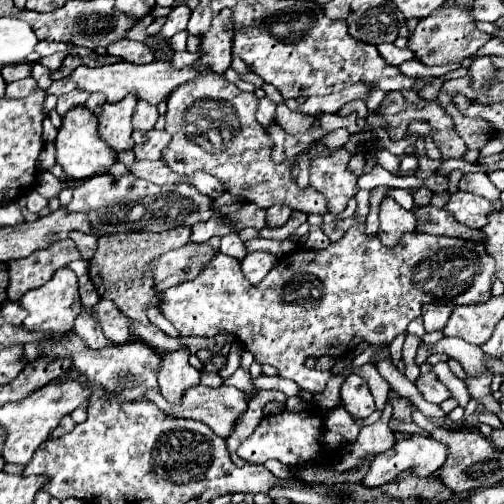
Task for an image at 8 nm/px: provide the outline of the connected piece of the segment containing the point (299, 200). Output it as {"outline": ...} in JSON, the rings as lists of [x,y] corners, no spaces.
{"outline":[[[201,60],[191,68],[199,72],[193,80],[177,86],[167,98],[167,126],[171,144],[163,150],[163,160],[181,176],[197,170],[217,176],[225,190],[269,208],[277,202],[307,214],[325,214],[327,202],[313,188],[301,190],[291,180],[291,162],[273,164],[271,146],[263,126],[255,120],[255,94],[243,92],[231,84],[223,74],[213,72]]]}

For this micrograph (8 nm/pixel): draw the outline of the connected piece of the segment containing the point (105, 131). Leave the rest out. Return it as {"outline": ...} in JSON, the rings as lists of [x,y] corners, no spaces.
{"outline":[[[131,94],[115,104],[105,104],[103,112],[99,116],[99,132],[101,138],[115,150],[131,150],[133,148],[133,140],[131,140],[131,118],[133,118],[133,110],[137,106],[137,96]]]}

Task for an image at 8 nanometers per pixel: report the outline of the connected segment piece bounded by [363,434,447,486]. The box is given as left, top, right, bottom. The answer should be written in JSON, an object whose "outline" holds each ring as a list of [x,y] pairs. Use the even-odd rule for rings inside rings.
{"outline":[[[411,434],[387,452],[377,454],[363,482],[365,486],[381,486],[393,482],[393,478],[407,468],[413,468],[413,474],[417,476],[431,476],[445,460],[447,446],[443,442],[437,442],[431,436]]]}

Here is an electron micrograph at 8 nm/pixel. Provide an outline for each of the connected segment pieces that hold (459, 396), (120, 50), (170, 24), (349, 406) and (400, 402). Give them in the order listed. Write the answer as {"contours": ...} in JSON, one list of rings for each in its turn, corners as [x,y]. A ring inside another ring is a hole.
{"contours":[[[[439,362],[439,364],[435,364],[431,370],[435,370],[437,378],[451,390],[451,394],[453,394],[453,398],[459,402],[459,406],[465,408],[467,402],[471,400],[471,394],[469,394],[469,390],[467,390],[465,382],[459,380],[459,378],[449,370],[447,362]]],[[[119,40],[119,42],[113,42],[111,46],[107,46],[107,54],[121,56],[123,60],[133,62],[133,64],[149,64],[149,62],[153,62],[153,52],[143,42]]],[[[181,4],[181,6],[173,8],[173,12],[167,16],[165,26],[161,28],[159,36],[167,40],[167,38],[171,38],[173,34],[177,34],[177,32],[185,30],[185,28],[187,28],[187,20],[189,20],[189,16],[191,16],[191,10],[189,10],[185,4]]],[[[349,374],[341,386],[341,402],[347,412],[355,418],[367,418],[375,410],[373,396],[367,388],[367,382],[359,374]]],[[[393,396],[393,416],[403,420],[403,422],[411,422],[411,402],[401,398],[401,396]]]]}

